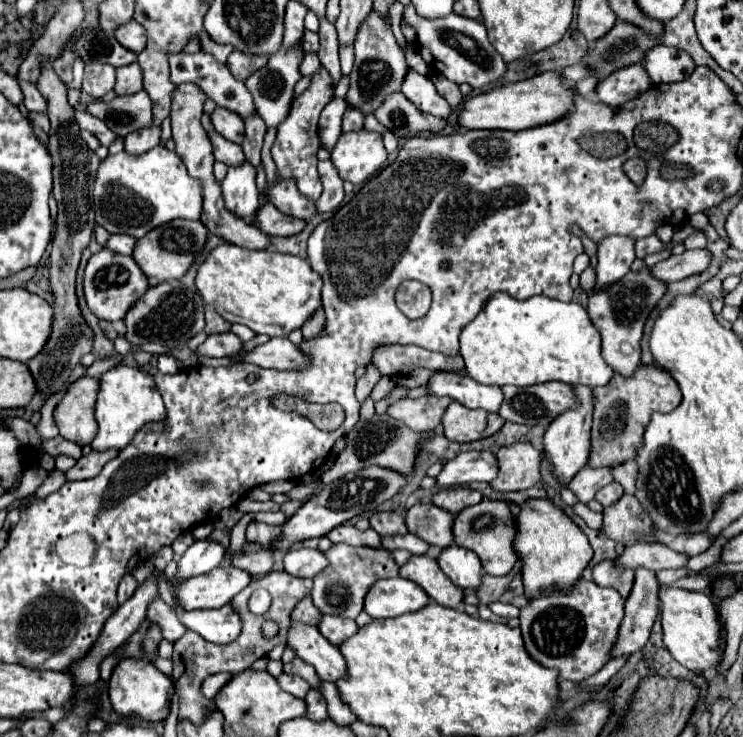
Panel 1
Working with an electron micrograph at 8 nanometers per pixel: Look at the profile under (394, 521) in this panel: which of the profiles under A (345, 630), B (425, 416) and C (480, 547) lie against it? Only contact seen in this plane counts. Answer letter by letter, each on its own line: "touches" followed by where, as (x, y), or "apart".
A: apart
B: apart
C: apart

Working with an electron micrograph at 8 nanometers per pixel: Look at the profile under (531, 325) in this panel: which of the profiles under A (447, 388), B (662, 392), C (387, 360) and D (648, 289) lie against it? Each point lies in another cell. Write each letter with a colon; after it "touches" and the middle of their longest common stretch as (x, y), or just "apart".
A: touches (482, 383)
B: touches (606, 384)
C: touches (463, 360)
D: touches (600, 341)

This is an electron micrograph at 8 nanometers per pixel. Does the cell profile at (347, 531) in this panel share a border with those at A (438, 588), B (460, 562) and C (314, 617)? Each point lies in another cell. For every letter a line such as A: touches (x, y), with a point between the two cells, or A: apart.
A: apart
B: apart
C: apart

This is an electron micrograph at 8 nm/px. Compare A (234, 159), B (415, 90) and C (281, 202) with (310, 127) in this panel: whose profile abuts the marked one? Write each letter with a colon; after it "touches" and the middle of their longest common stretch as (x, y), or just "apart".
A: apart
B: apart
C: touches (297, 189)

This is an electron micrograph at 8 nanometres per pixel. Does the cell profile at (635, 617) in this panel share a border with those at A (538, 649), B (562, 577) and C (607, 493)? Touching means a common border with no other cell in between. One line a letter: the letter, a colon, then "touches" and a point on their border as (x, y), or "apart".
A: touches (618, 629)
B: apart
C: apart

